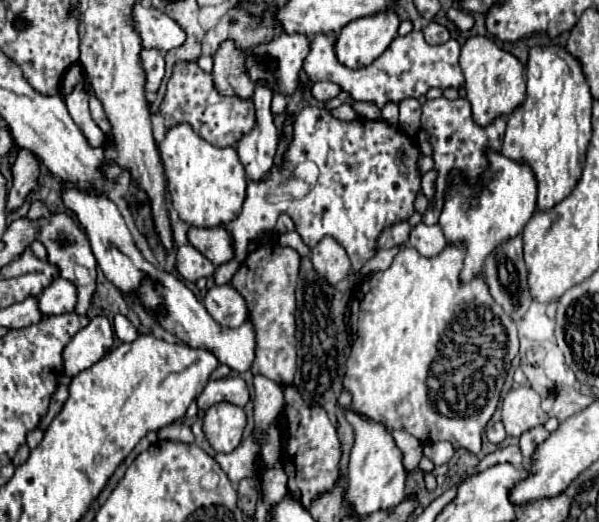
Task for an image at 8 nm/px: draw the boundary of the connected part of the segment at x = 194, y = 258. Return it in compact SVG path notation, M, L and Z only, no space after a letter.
M187 244L187 246L181 246L177 250L177 270L185 280L197 282L203 276L205 278L213 276L215 264L211 260L207 260L197 248Z

